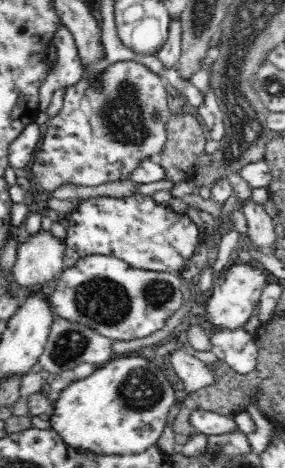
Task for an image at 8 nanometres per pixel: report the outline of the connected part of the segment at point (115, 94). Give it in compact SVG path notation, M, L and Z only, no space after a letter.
M126 60L109 64L93 79L82 77L77 83L65 87L62 109L49 120L29 174L36 177L38 186L49 193L56 192L60 186L92 188L130 179L144 160L161 154L166 144L166 120L170 118L170 110L164 85L162 76L152 72L145 63Z

